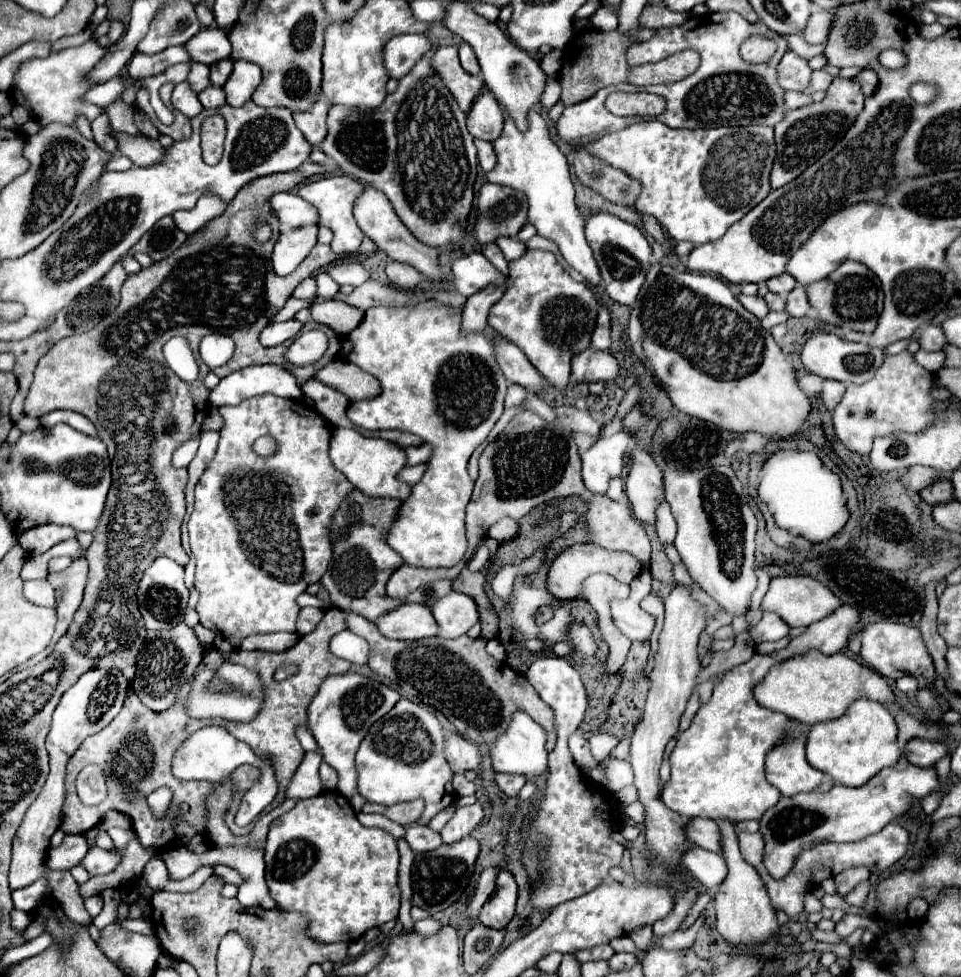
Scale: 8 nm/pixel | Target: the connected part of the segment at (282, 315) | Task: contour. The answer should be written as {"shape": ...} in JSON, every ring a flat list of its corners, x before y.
{"shape":[[290,297,280,310,280,313,272,319,272,321,288,321,288,319,293,319,295,314,301,309,308,308,312,303,316,303,318,297,313,298,312,300,302,300]]}

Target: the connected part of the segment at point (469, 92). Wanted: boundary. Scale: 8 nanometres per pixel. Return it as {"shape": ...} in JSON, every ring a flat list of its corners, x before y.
{"shape":[[440,47,432,59,432,67,456,97,460,109,468,111,484,87,482,77,474,77,462,69,456,47]]}

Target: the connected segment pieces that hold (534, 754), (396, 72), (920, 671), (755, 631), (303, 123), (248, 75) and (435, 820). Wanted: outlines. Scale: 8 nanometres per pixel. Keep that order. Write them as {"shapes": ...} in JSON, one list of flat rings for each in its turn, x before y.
{"shapes":[[[514,711,506,733,502,733,502,737,498,737,498,741,494,741,494,745,488,747,494,771,520,773,526,777,534,777,534,775,544,773,548,769,548,753,544,749,544,743,546,743,544,729,538,723,534,723,534,719,528,713]],[[396,35,384,45,382,61,388,77,400,79,406,75,414,63,430,49,430,39,424,35]],[[882,621,882,623,872,623,866,625,860,631,860,659,868,665,874,667,876,673,888,679,900,679,904,675,914,675,918,679,920,689,922,687,934,687,934,663,932,657,922,641,922,633,918,627,908,627,902,623,892,623,892,621]],[[764,611,762,619,758,621,758,625,752,627,752,637,756,643,764,643,764,641,780,641,782,637,786,637,790,633,790,627,774,613]],[[318,97,318,101,306,109,304,113,294,113,294,121,298,129,304,133,304,137,312,143,318,145,326,137,326,117,328,117,330,105]],[[234,61,234,71,230,73,226,85,222,87,226,93,226,103,232,107,240,107,246,99,250,99,250,95,254,93,262,79,260,71,262,69,258,69,258,65,254,63]],[[452,803,450,807,442,809,438,815,434,815,434,817,430,819,428,827,430,827,430,829,434,829,434,831,440,831,440,829,450,821,450,817,454,815,454,811,456,811,456,809,458,809,458,803]]]}

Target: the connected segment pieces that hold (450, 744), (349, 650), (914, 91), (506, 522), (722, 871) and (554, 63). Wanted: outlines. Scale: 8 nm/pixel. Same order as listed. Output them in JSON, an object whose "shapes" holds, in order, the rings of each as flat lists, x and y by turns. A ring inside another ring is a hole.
{"shapes":[[[456,733,446,735,446,745,444,745,444,757,450,763,450,767,456,773,464,773,468,769,478,769,480,763,480,751,474,743,462,739]],[[342,631,334,635,330,641,330,651,336,657,342,657,356,665,368,663,368,645,360,635,354,635,352,631]],[[920,81,910,87,910,97,920,105,930,105,936,95,938,95,938,89,936,89,936,85,930,85,930,83]],[[500,519,500,521,488,531,488,535,490,535,492,539,500,541,500,543,512,539,516,533,518,533,518,521,512,521,512,519]],[[690,843,690,853,686,853,686,857,682,859,682,865,686,865,686,869,708,889,718,887,728,873,726,861,722,859,720,853,702,849,692,843]],[[552,49,550,53,542,55,542,57,540,57,540,67,544,69,546,75,558,77,558,71,560,71,560,67,562,67,562,63,560,63,560,51,554,51,554,49]]]}

